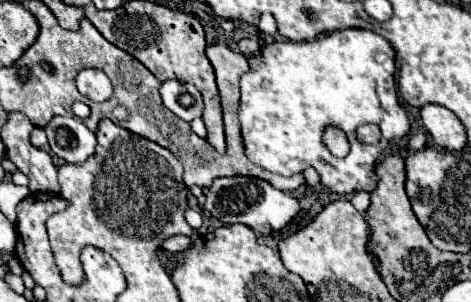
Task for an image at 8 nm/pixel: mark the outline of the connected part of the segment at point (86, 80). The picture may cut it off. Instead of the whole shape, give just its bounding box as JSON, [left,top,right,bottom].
[77,69,113,101]

